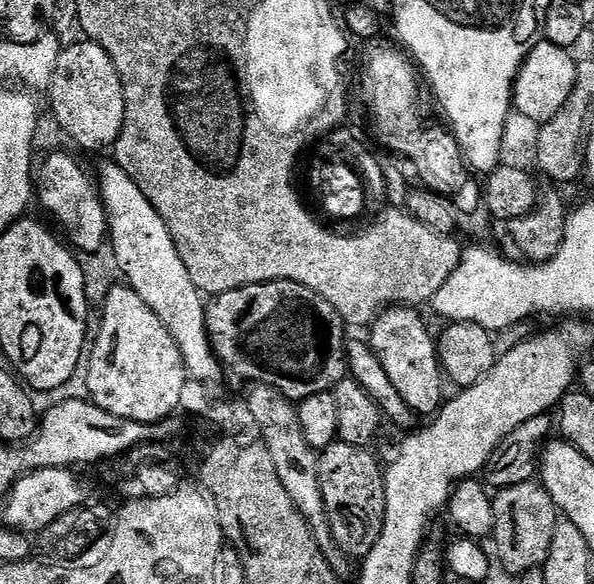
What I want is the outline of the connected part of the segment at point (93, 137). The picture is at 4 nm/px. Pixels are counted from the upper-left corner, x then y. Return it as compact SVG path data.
M82 40L72 46L64 45L57 56L57 68L53 68L53 76L49 83L51 90L51 114L55 122L83 150L107 150L114 147L121 136L121 128L125 124L125 92L121 88L121 76L117 68L113 68L113 60L96 42Z

